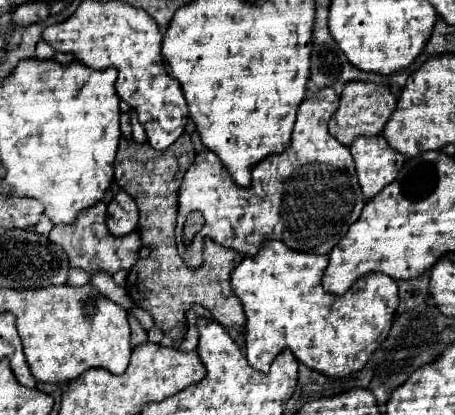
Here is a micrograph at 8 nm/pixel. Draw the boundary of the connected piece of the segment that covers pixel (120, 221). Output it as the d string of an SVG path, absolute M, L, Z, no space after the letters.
M119 191L115 199L107 205L109 231L117 237L125 237L137 229L137 219L139 219L139 211L133 197L127 195L125 191Z

